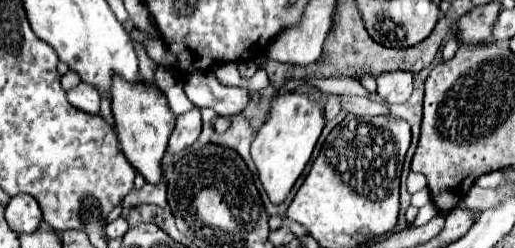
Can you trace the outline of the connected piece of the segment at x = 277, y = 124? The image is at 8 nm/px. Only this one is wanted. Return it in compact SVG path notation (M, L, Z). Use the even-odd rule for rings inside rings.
M278 94L270 100L270 114L264 126L258 130L250 154L258 168L260 182L272 204L282 204L288 198L294 182L300 178L312 156L312 150L318 142L322 128L324 128L322 110L306 96Z

